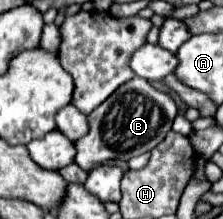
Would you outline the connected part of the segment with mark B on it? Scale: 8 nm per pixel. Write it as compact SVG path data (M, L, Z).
M135 76L133 80L117 88L117 92L113 92L113 96L105 100L105 104L97 106L87 116L89 132L87 136L75 142L77 148L75 162L85 172L89 172L111 160L129 162L133 156L151 152L161 140L165 140L175 116L177 116L175 102L167 94L155 90L147 80Z

